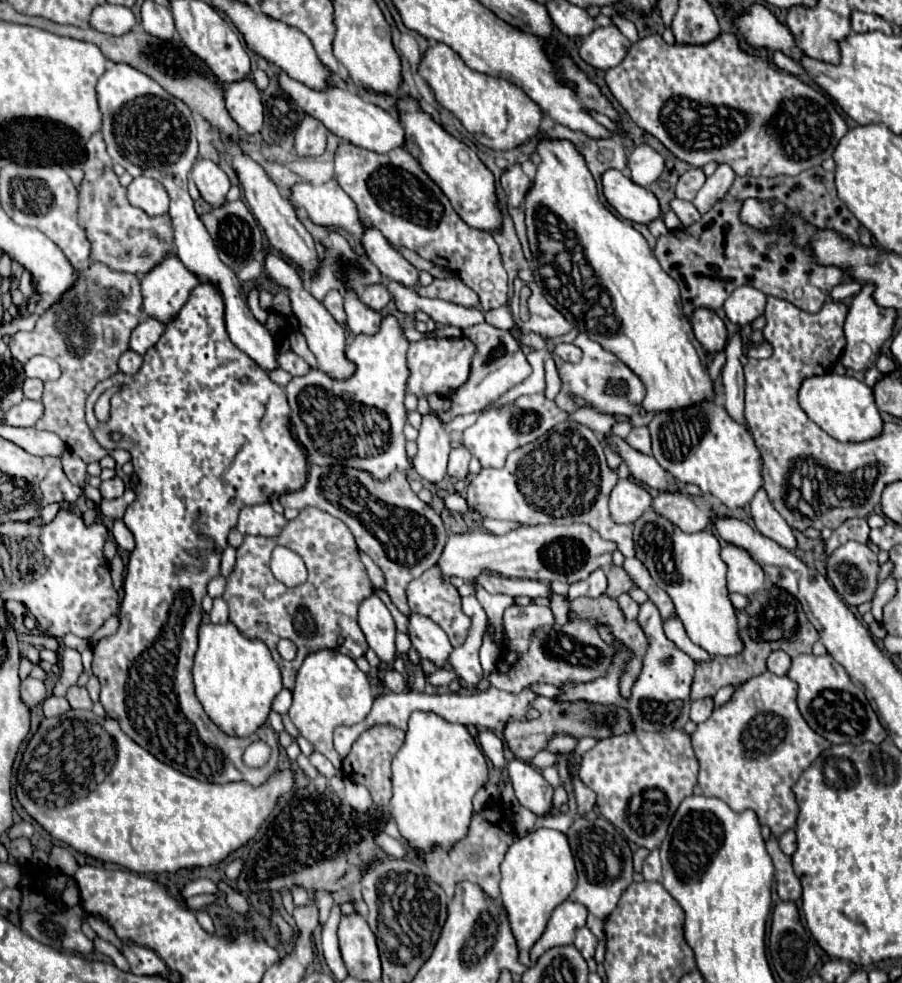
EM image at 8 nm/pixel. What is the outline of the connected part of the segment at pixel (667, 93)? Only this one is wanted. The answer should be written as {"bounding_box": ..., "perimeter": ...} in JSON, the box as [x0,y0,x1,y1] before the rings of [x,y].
{"bounding_box":[604,33,850,175],"perimeter":[[[720,33],[718,39],[698,47],[682,43],[668,45],[660,35],[644,37],[632,45],[630,55],[618,67],[606,71],[604,79],[632,121],[658,137],[664,147],[692,167],[716,161],[728,163],[736,175],[798,175],[832,157],[840,139],[850,131],[836,105],[824,93],[780,71],[766,57],[746,53],[740,49],[734,33]]]}

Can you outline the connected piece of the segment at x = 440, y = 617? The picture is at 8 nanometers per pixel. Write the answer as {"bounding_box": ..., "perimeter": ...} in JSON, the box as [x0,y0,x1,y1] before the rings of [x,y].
{"bounding_box":[406,567,470,647],"perimeter":[[[432,567],[430,571],[422,573],[418,579],[410,581],[406,595],[408,595],[410,611],[422,613],[422,615],[430,617],[434,623],[438,623],[446,631],[452,647],[458,647],[466,641],[468,631],[470,631],[470,617],[464,615],[464,611],[460,607],[460,593],[456,591],[456,587],[452,583],[442,583],[442,579],[438,579],[438,567]]]}

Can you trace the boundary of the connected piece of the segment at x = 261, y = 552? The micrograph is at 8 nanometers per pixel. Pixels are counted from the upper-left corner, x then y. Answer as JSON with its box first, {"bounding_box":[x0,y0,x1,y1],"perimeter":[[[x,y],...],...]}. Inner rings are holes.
{"bounding_box":[222,507,374,687],"perimeter":[[[304,507],[300,515],[280,531],[276,537],[248,535],[238,547],[236,567],[228,575],[226,591],[222,599],[230,609],[230,623],[248,639],[260,639],[268,645],[274,661],[280,665],[284,687],[294,687],[294,677],[302,661],[316,651],[332,649],[352,659],[366,653],[368,643],[358,627],[356,615],[364,599],[374,593],[374,587],[366,575],[366,569],[358,557],[352,531],[340,519],[316,507]],[[276,545],[288,547],[302,557],[308,567],[308,579],[304,585],[286,587],[276,581],[270,571],[270,555]],[[280,639],[290,639],[298,647],[294,661],[284,661],[276,651]]]}

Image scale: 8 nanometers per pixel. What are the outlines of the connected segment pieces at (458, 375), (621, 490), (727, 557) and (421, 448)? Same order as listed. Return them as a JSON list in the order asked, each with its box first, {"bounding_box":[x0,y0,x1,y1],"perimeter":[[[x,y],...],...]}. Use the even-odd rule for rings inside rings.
[{"bounding_box":[406,337,476,397],"perimeter":[[[466,337],[422,339],[416,343],[410,343],[410,347],[408,347],[410,377],[406,383],[406,393],[416,395],[416,397],[426,397],[426,395],[448,397],[448,395],[456,393],[456,389],[460,389],[468,381],[474,351],[476,351],[476,345],[470,343],[470,339],[466,339]]]},{"bounding_box":[610,479,652,525],"perimeter":[[[620,479],[610,495],[610,515],[616,523],[632,525],[650,507],[652,497],[630,479]]]},{"bounding_box":[720,545,764,597],"perimeter":[[[724,545],[720,553],[722,561],[728,565],[728,591],[730,593],[742,593],[746,597],[752,597],[764,587],[764,571],[750,559],[746,551],[734,545]]]},{"bounding_box":[412,415,450,479],"perimeter":[[[434,415],[422,417],[420,435],[416,439],[418,455],[412,459],[416,473],[422,479],[446,479],[446,465],[450,453],[450,437]]]}]

